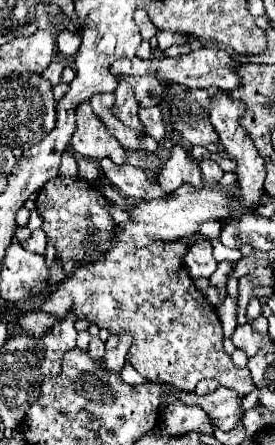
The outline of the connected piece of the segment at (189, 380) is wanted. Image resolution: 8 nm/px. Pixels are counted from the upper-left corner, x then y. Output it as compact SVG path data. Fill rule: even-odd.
M155 240L155 242L151 242L151 246L145 246L145 248L135 248L135 246L127 246L125 242L115 242L115 246L111 248L111 254L107 254L107 258L101 258L99 262L91 262L91 266L77 266L75 272L71 276L67 276L53 292L49 292L47 298L43 298L35 310L53 314L57 318L63 318L63 314L67 314L67 310L75 310L75 316L77 318L83 318L85 316L89 320L89 324L95 324L97 328L105 328L105 330L109 330L109 334L123 334L123 332L131 334L133 336L133 342L131 342L131 350L127 352L127 362L131 362L131 366L139 374L143 374L147 380L151 380L151 382L169 382L171 386L175 386L179 390L193 390L199 380L211 378L211 380L217 380L219 386L233 388L239 394L245 394L247 396L255 388L253 386L253 380L249 376L249 370L247 368L237 368L231 362L231 356L223 350L223 330L221 330L221 322L217 318L217 312L207 302L207 298L203 294L199 294L199 290L193 286L191 276L187 274L187 268L185 268L185 252L187 250L189 250L189 246L183 240L171 240L171 242L167 242L167 240Z

